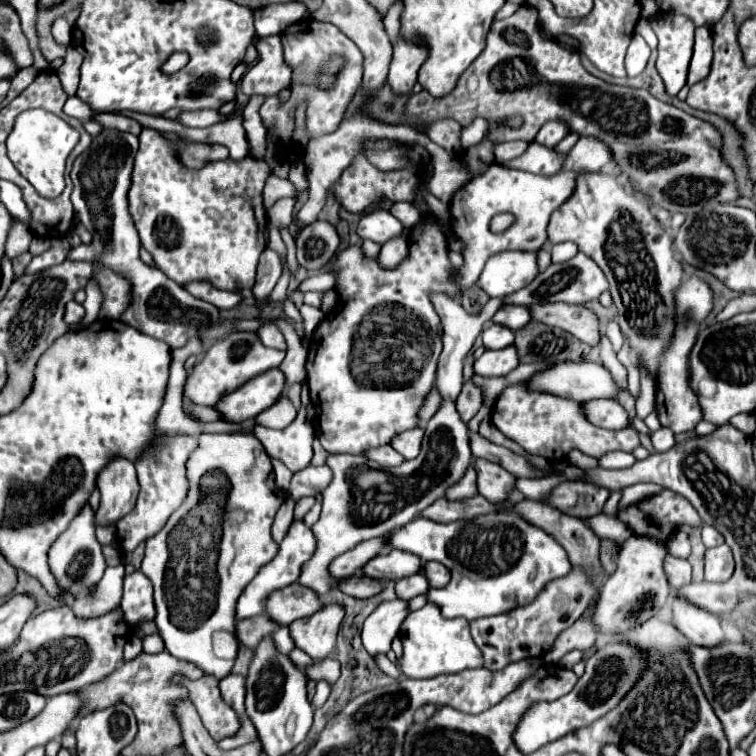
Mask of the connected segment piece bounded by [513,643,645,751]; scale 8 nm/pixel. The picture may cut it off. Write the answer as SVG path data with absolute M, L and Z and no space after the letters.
M607 643L587 659L585 673L579 677L577 685L567 695L557 701L533 703L525 711L517 729L513 731L513 743L519 751L535 751L549 741L557 741L569 731L587 727L589 723L593 723L593 719L599 719L599 715L605 715L621 701L621 695L625 695L625 691L633 687L643 665L643 657L637 655L633 647L625 647L621 643Z

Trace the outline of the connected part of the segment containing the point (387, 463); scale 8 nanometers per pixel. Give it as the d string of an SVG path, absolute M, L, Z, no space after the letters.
M383 445L383 447L373 447L373 449L367 449L363 451L363 455L375 463L379 463L381 467L391 467L391 465L397 465L401 461L405 461L401 455L397 455L397 451L393 451L393 447L389 445Z

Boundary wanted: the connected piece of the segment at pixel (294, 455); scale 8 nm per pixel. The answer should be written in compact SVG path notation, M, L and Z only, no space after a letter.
M301 407L299 415L291 425L285 429L269 429L259 423L253 423L255 437L263 443L269 457L281 459L289 471L297 473L305 467L309 467L313 459L313 439L315 431L305 421L305 409Z

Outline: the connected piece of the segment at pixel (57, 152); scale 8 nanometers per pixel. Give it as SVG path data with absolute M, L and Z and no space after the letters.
M29 109L17 117L17 123L7 139L9 159L41 197L53 199L65 189L65 163L69 153L77 145L77 139L77 131L61 117L43 109Z

